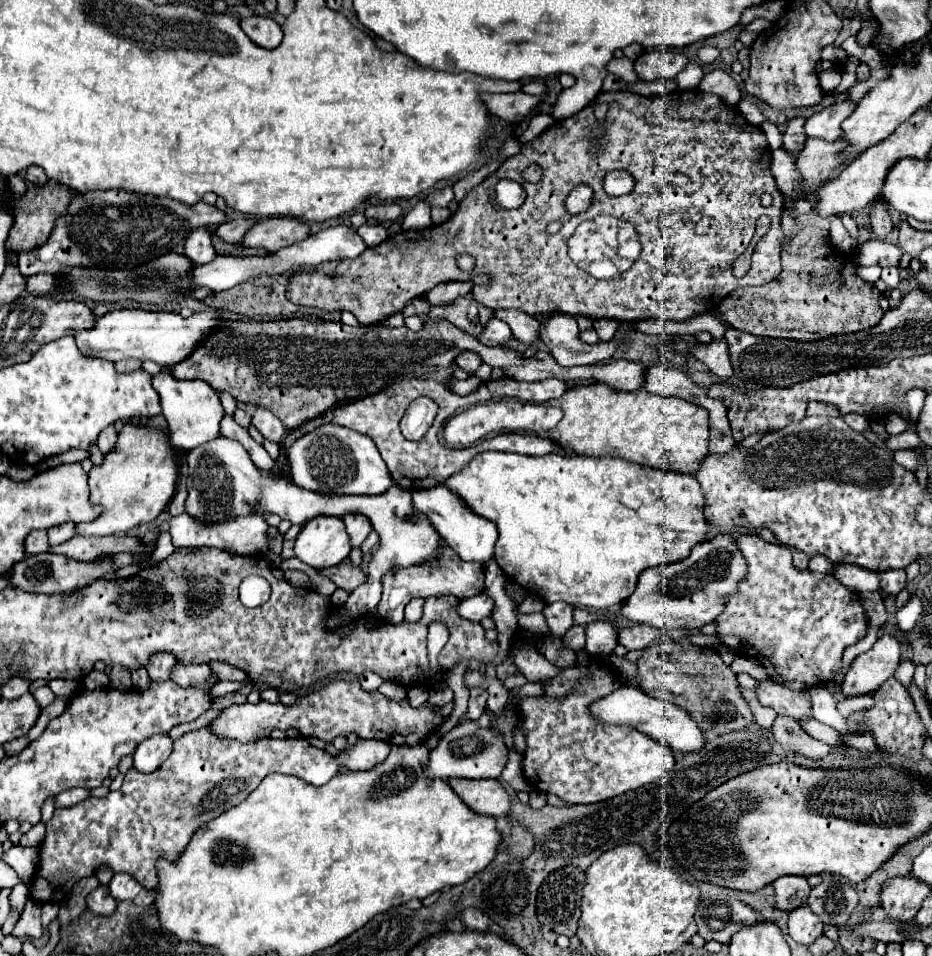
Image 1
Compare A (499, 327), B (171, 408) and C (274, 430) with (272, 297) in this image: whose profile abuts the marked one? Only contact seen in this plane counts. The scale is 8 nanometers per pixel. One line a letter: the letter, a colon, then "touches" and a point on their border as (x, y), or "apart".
A: apart
B: apart
C: apart

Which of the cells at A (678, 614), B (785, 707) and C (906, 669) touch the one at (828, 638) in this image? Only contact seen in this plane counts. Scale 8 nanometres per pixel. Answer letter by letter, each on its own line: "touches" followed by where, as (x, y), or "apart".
A: touches (740, 583)
B: touches (786, 685)
C: apart

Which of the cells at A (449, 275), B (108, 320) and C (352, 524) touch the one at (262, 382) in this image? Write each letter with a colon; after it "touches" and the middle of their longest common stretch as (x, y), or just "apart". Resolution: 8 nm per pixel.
A: touches (372, 325)
B: touches (197, 344)
C: apart

